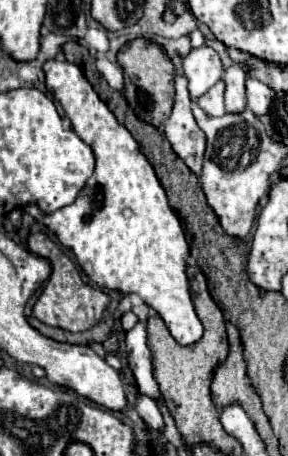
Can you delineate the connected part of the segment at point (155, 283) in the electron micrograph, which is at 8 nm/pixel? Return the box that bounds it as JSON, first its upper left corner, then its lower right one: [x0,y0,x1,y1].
[23,60,203,346]

